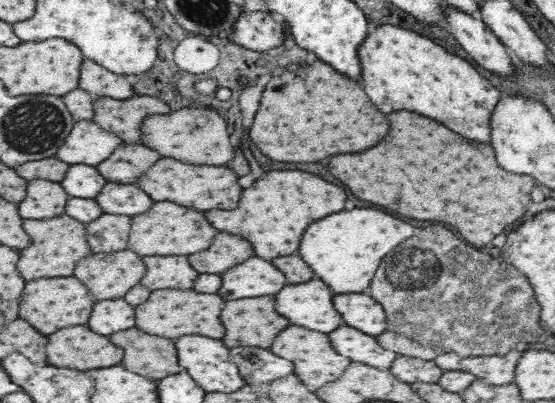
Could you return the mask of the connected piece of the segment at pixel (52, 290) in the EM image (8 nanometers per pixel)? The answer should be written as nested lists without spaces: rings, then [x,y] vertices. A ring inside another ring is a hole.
[[[74,276],[56,278],[56,280],[32,280],[32,282],[26,282],[26,288],[22,294],[20,318],[28,320],[42,334],[54,334],[60,328],[78,326],[78,324],[88,322],[92,306],[94,306],[94,300],[90,292]]]

